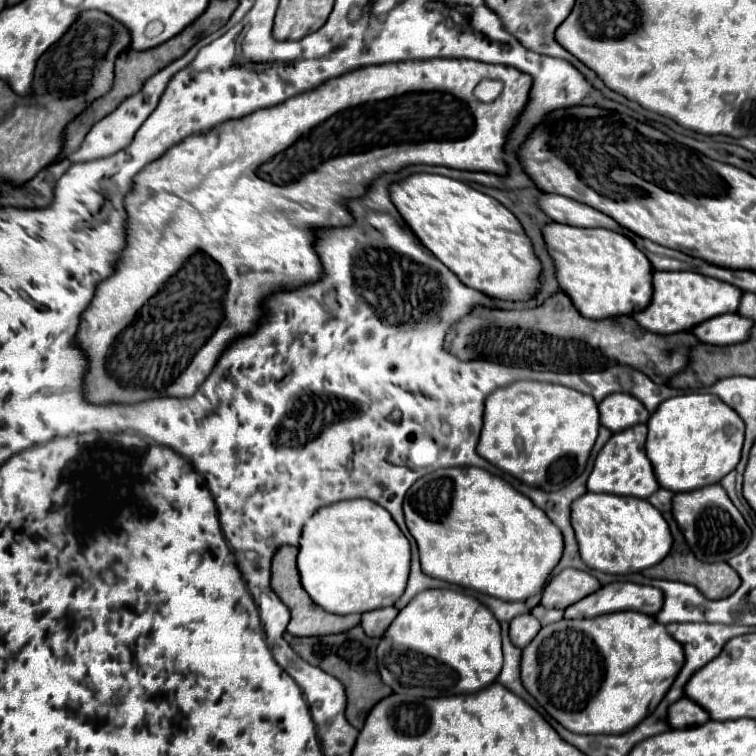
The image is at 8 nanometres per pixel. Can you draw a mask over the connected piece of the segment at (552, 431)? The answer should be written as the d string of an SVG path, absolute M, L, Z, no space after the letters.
M520 380L486 398L484 426L476 450L484 460L524 484L560 490L584 472L599 428L599 412L592 396L560 384Z

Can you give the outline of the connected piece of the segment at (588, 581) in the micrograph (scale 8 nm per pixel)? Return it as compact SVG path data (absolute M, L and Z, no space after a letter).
M566 568L558 576L554 576L542 594L542 606L544 608L560 608L566 610L576 600L582 600L584 596L596 592L600 588L600 582L590 576L588 572Z

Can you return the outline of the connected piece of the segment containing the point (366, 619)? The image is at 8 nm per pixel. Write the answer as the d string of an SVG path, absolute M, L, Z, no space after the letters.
M380 608L376 612L364 612L362 614L362 628L368 636L382 638L384 632L388 630L388 624L398 616L396 608Z

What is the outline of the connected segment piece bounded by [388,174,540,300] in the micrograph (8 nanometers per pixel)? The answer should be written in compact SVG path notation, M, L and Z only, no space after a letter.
M412 174L388 188L406 226L462 284L502 300L528 300L536 292L540 262L516 216L498 200L436 174Z

